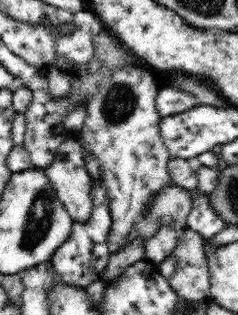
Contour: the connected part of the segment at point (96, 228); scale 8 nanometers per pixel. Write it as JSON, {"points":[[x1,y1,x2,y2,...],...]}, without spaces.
{"points":[[101,179,93,182,91,194,94,207,90,219,84,223,74,222,68,239,58,247,50,261,60,280,68,285,90,287,91,283,100,281,112,254,107,242,112,220]]}

